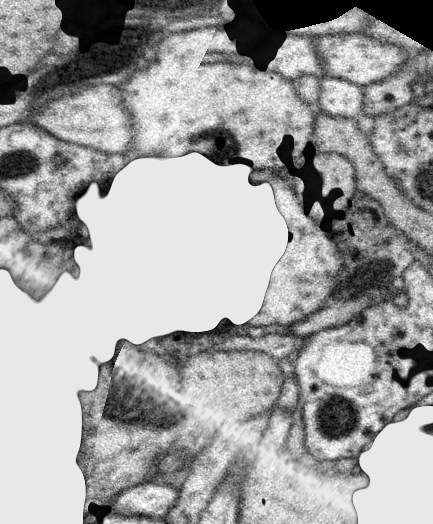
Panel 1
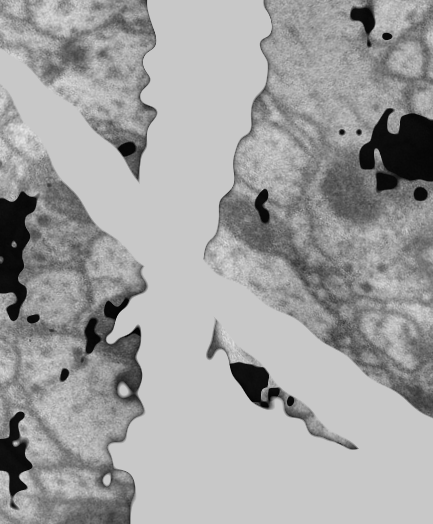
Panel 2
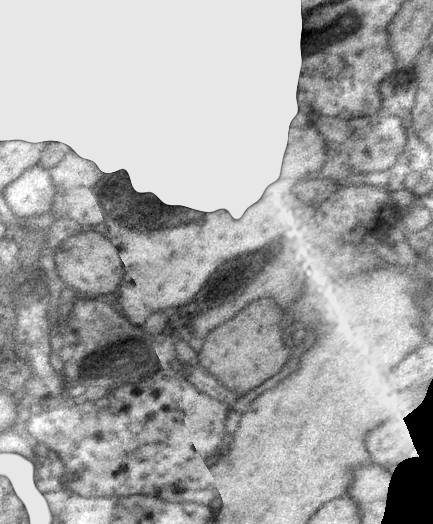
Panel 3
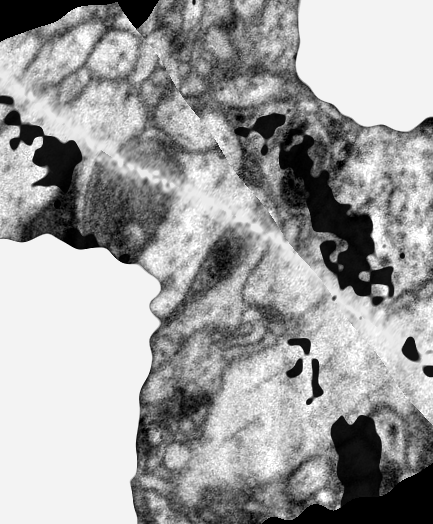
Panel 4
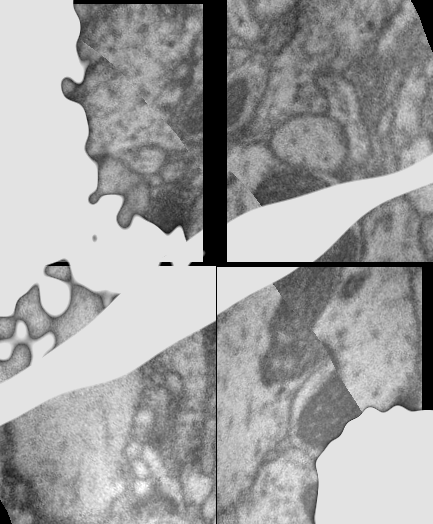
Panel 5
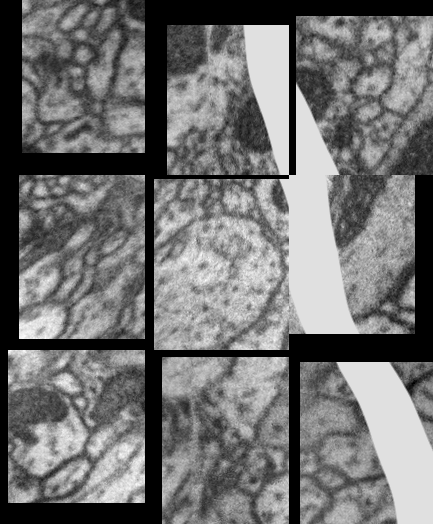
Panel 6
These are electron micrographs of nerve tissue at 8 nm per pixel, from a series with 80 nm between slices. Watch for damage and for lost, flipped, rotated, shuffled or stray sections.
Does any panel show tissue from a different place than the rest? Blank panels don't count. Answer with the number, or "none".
6

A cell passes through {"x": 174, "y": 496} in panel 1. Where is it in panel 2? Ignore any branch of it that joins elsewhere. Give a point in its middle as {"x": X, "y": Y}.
{"x": 429, "y": 103}

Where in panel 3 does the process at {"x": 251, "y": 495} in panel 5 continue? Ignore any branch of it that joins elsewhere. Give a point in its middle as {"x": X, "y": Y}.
{"x": 333, "y": 61}

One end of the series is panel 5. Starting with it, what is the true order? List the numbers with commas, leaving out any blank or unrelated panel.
5, 4, 3, 2, 1

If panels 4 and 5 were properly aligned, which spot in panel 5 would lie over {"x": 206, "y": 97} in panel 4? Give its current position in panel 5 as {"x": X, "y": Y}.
{"x": 352, "y": 111}

